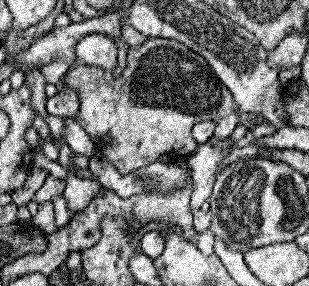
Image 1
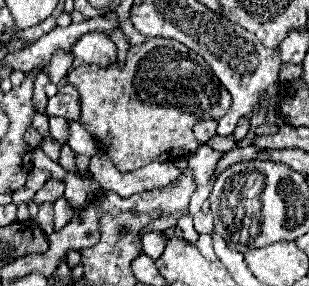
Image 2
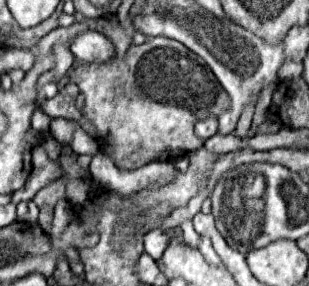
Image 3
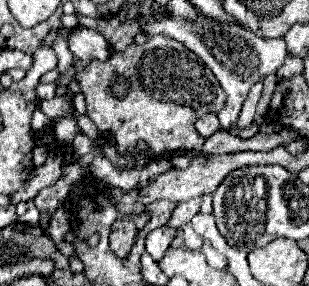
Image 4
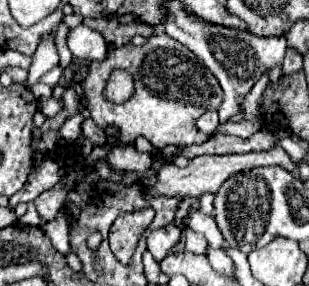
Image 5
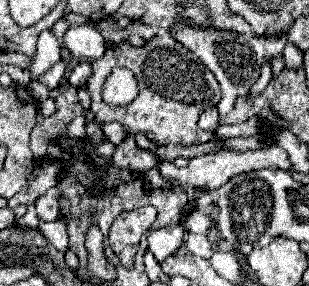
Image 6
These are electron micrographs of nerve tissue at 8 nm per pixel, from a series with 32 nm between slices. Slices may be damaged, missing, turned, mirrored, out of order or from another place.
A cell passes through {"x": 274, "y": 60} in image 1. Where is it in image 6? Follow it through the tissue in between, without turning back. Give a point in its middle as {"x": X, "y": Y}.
{"x": 303, "y": 34}

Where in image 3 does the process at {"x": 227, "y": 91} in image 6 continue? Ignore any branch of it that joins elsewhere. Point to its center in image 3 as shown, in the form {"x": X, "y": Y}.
{"x": 241, "y": 61}

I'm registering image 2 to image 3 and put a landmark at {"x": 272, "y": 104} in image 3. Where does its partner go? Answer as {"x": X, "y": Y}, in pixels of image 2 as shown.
{"x": 272, "y": 104}

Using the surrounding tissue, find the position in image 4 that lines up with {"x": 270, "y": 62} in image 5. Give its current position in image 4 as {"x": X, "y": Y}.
{"x": 270, "y": 62}

